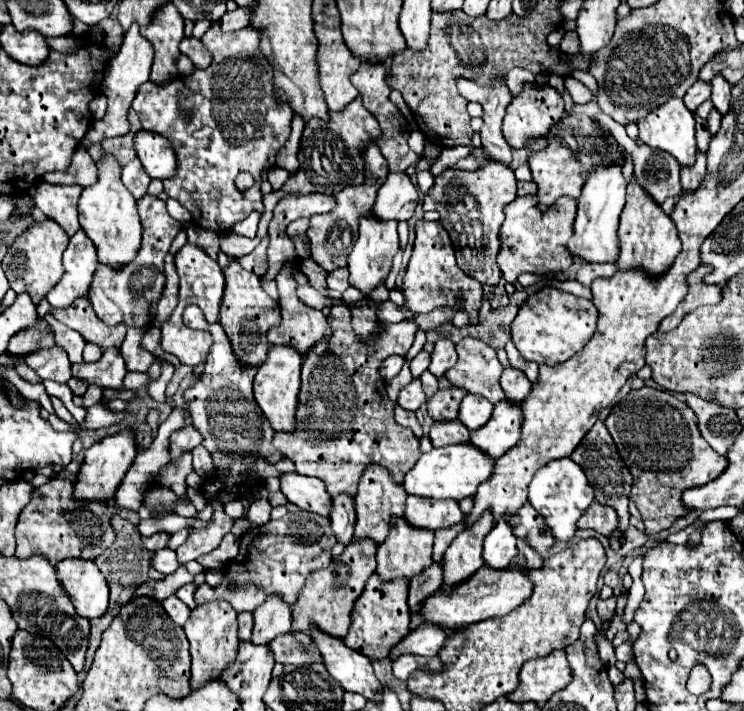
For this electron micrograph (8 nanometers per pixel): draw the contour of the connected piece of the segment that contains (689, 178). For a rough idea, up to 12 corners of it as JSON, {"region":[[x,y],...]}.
{"region":[[697,151],[693,167],[681,167],[683,191],[697,189],[705,177],[707,155]]}

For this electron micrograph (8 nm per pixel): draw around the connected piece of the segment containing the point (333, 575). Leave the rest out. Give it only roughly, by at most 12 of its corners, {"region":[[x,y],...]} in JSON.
{"region":[[351,541],[313,571],[293,605],[293,631],[315,623],[345,637],[375,571],[377,543]]}

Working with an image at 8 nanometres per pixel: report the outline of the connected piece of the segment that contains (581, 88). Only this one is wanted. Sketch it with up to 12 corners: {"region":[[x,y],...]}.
{"region":[[571,76],[564,86],[575,104],[593,99],[591,91]]}

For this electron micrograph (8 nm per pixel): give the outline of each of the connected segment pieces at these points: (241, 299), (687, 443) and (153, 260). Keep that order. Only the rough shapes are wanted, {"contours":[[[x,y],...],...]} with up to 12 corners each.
{"contours":[[[237,259],[219,323],[239,361],[261,365],[279,303]],[[633,389],[605,425],[649,535],[727,459],[675,391]],[[153,195],[137,201],[139,255],[97,263],[89,299],[109,325],[151,323],[163,261],[183,225]]]}

